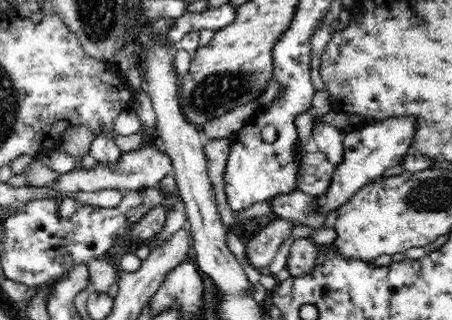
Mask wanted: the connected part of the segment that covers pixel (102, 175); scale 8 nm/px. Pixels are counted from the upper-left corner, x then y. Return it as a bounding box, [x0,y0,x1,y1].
[32,148,172,200]

